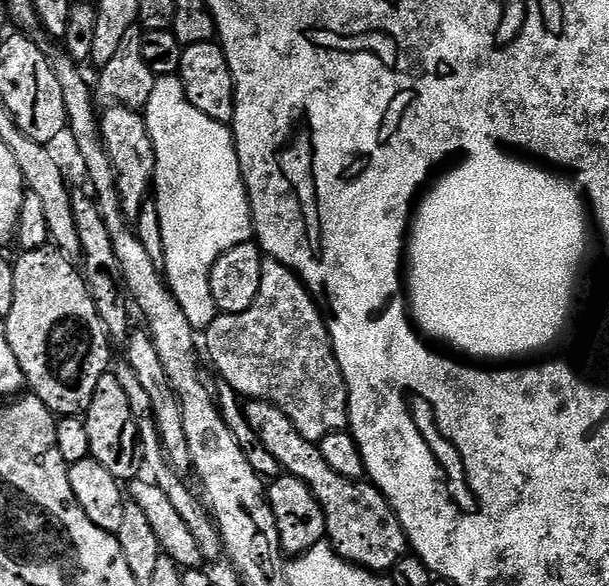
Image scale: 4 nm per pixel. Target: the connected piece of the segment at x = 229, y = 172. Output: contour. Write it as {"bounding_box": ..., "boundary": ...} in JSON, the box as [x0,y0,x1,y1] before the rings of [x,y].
{"bounding_box":[145,74,255,330],"boundary":[[[175,74],[156,79],[153,94],[145,107],[145,119],[147,132],[155,147],[153,199],[159,207],[161,218],[161,238],[165,246],[161,264],[165,269],[167,286],[177,298],[181,310],[185,310],[189,326],[206,330],[217,315],[213,294],[210,293],[211,267],[229,249],[248,243],[255,231],[255,224],[251,221],[251,203],[235,149],[235,138],[228,125],[209,118],[209,114],[201,114],[201,110],[189,102],[182,82]]]}

